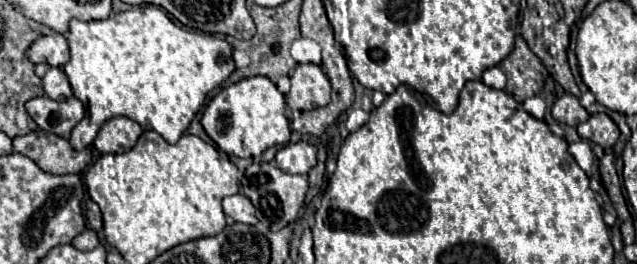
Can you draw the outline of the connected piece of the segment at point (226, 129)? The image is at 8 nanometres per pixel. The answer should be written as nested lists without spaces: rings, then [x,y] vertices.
[[[264,76],[244,78],[220,94],[216,94],[204,110],[202,126],[208,136],[228,154],[251,158],[260,163],[262,152],[270,146],[282,146],[290,140],[290,122],[286,118],[286,102],[272,80]]]

